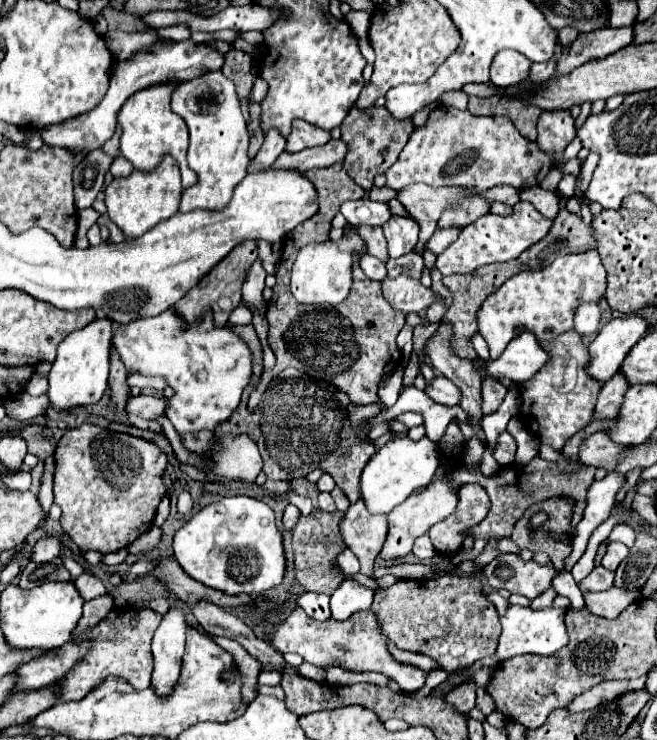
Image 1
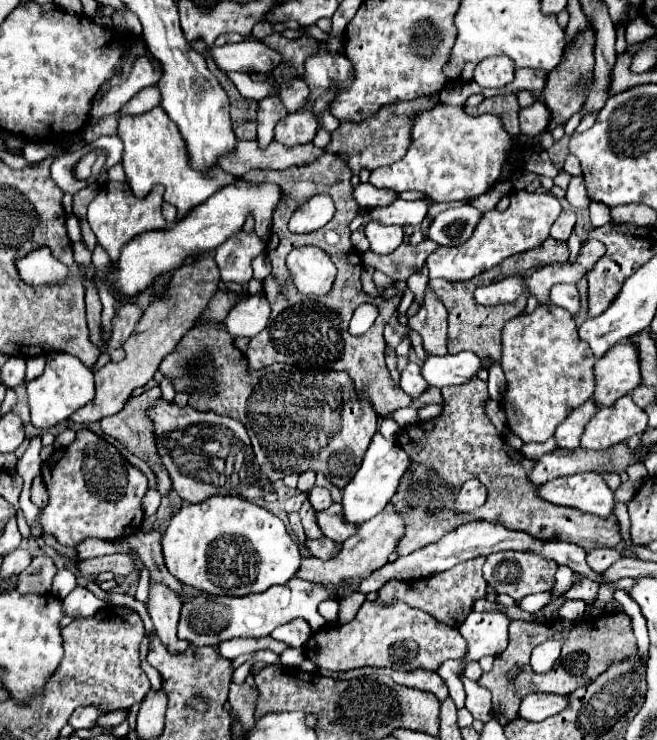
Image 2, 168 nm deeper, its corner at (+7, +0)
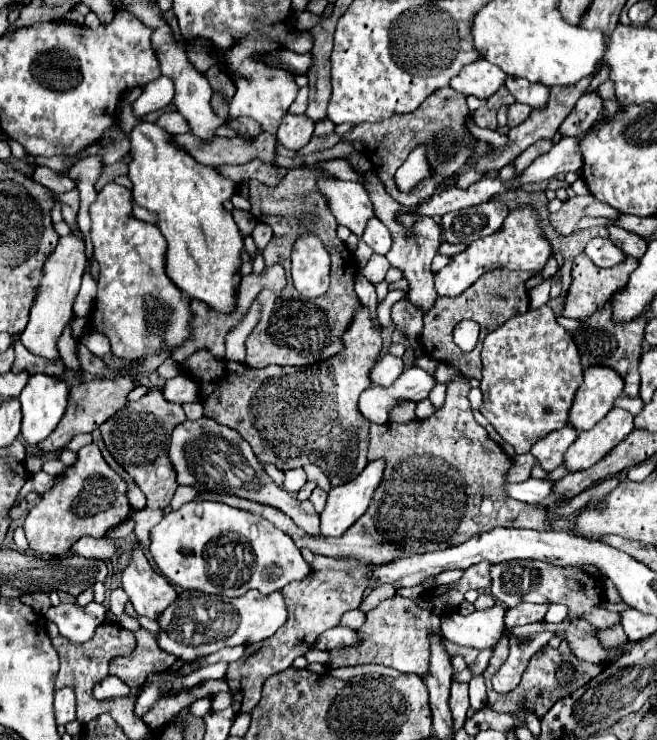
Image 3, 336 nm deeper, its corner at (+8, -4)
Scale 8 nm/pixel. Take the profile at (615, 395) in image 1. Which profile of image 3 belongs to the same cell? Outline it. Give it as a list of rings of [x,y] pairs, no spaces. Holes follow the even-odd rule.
[[[570,425],[558,429],[558,431],[552,431],[550,435],[546,435],[544,439],[540,439],[532,447],[532,455],[536,457],[536,461],[540,463],[540,467],[550,473],[552,469],[556,469],[556,467],[562,465],[562,457],[566,453],[566,449],[574,443],[576,435],[578,433]]]

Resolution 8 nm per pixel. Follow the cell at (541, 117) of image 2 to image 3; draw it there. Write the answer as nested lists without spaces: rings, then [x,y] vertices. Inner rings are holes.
[[[514,103],[508,107],[508,127],[516,127],[520,125],[528,115],[530,115],[530,107],[524,107],[520,103]]]

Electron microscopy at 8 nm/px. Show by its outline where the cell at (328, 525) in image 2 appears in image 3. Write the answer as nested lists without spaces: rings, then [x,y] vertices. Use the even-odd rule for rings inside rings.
[[[202,417],[198,421],[186,421],[174,429],[170,443],[170,461],[178,473],[178,485],[192,485],[198,491],[228,493],[256,503],[278,507],[306,533],[310,535],[320,533],[320,517],[314,511],[312,503],[296,501],[296,497],[290,497],[284,489],[280,489],[266,475],[262,463],[256,459],[252,447],[242,439],[242,435],[226,425],[220,425],[210,417]]]

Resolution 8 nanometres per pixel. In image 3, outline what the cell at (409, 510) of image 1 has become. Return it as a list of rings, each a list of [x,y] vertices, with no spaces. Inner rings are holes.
[[[312,551],[302,553],[302,555],[316,569],[316,573],[308,579],[292,581],[292,583],[288,583],[288,587],[280,589],[280,593],[284,593],[284,603],[288,607],[288,619],[284,623],[284,627],[280,627],[276,631],[276,635],[272,635],[272,639],[264,639],[264,643],[246,645],[244,657],[234,663],[228,663],[226,683],[232,693],[232,705],[234,705],[236,715],[250,713],[260,701],[260,691],[262,691],[264,681],[270,675],[292,667],[294,659],[304,655],[314,645],[314,641],[318,639],[320,633],[336,627],[340,623],[340,617],[346,611],[356,609],[362,601],[362,593],[366,589],[364,579],[356,581],[348,575],[350,569],[364,567],[362,563],[352,561],[352,559],[328,559],[328,557],[316,555]]]

